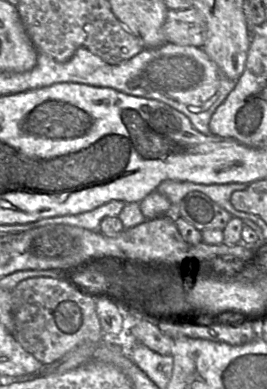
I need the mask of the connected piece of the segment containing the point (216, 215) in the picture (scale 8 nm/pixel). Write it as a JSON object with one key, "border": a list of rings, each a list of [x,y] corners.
{"border":[[[199,191],[188,193],[173,211],[192,224],[197,230],[223,230],[232,215],[207,195]]]}

